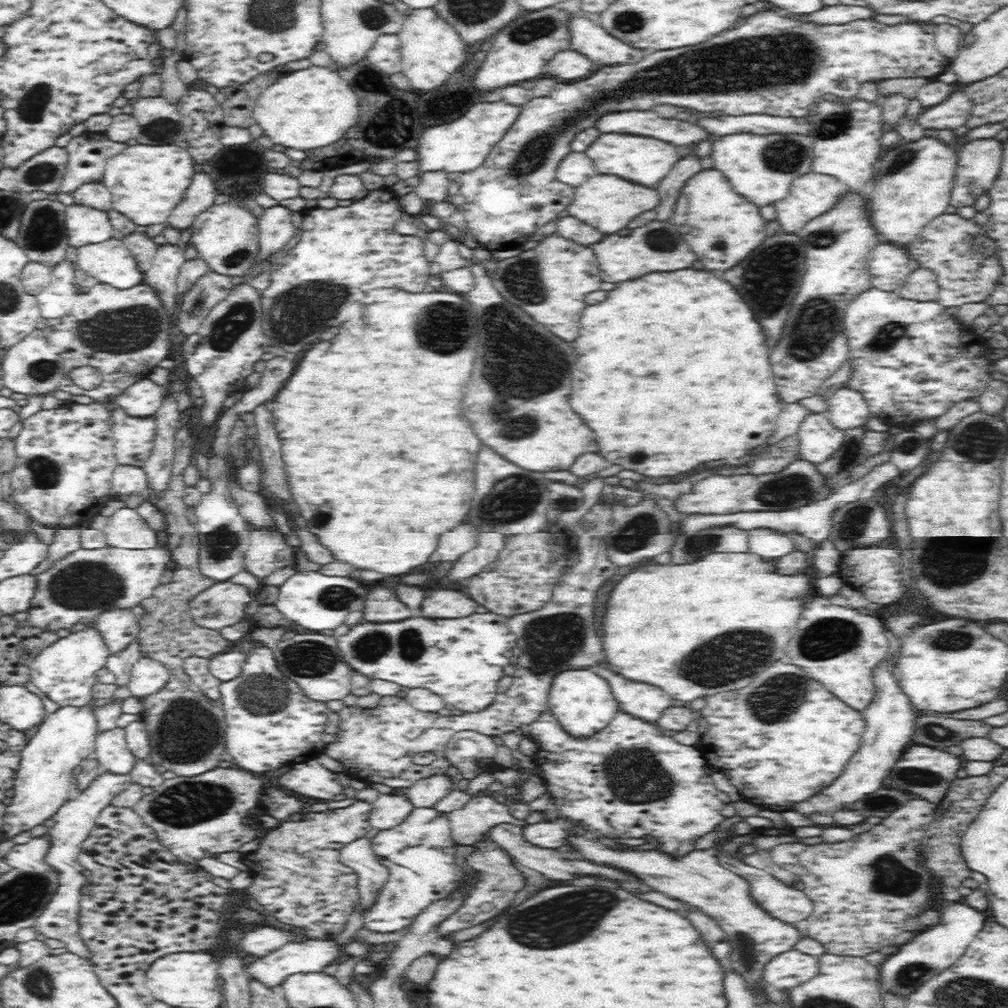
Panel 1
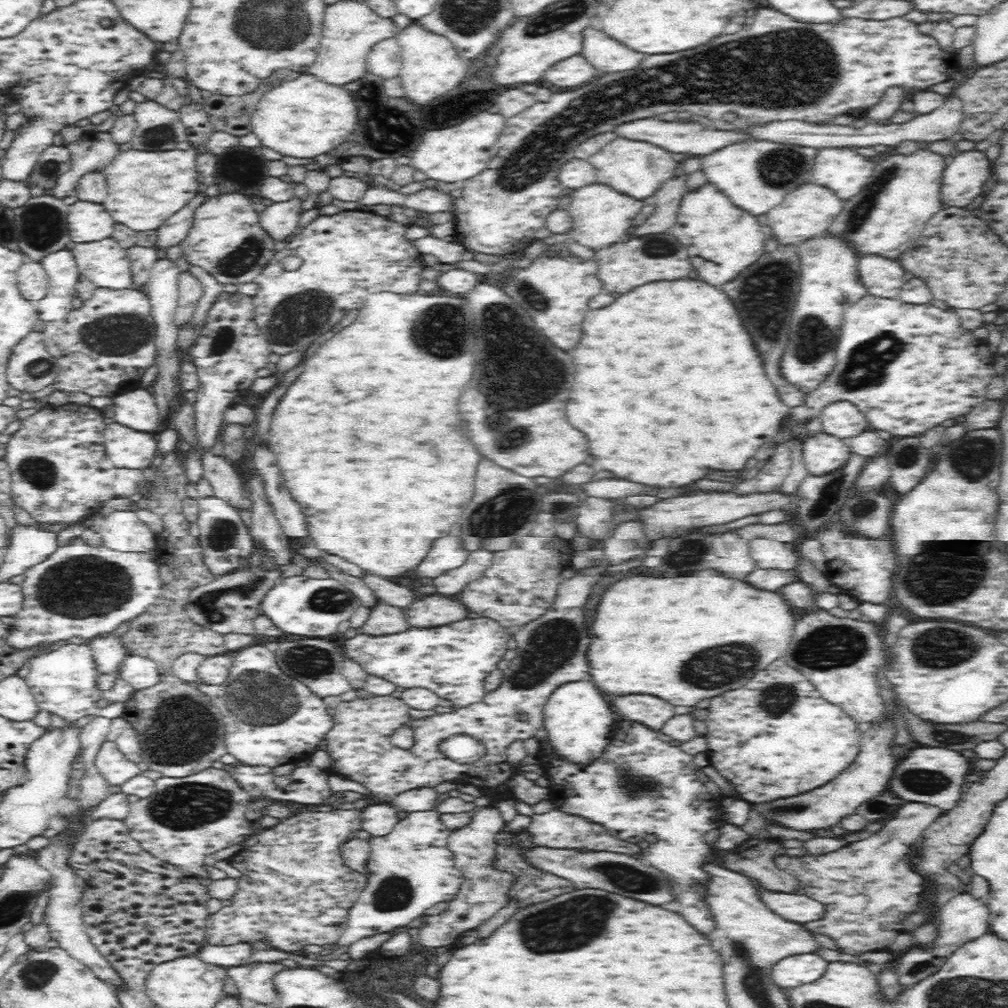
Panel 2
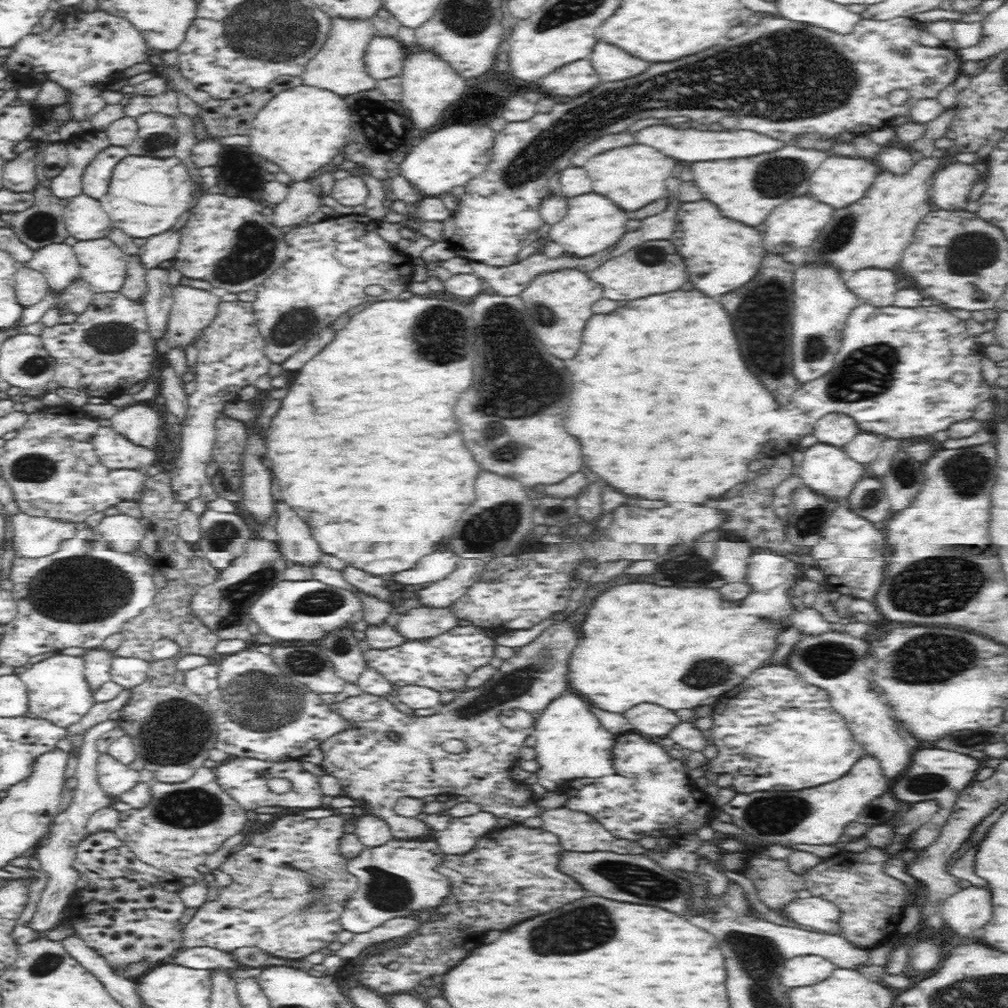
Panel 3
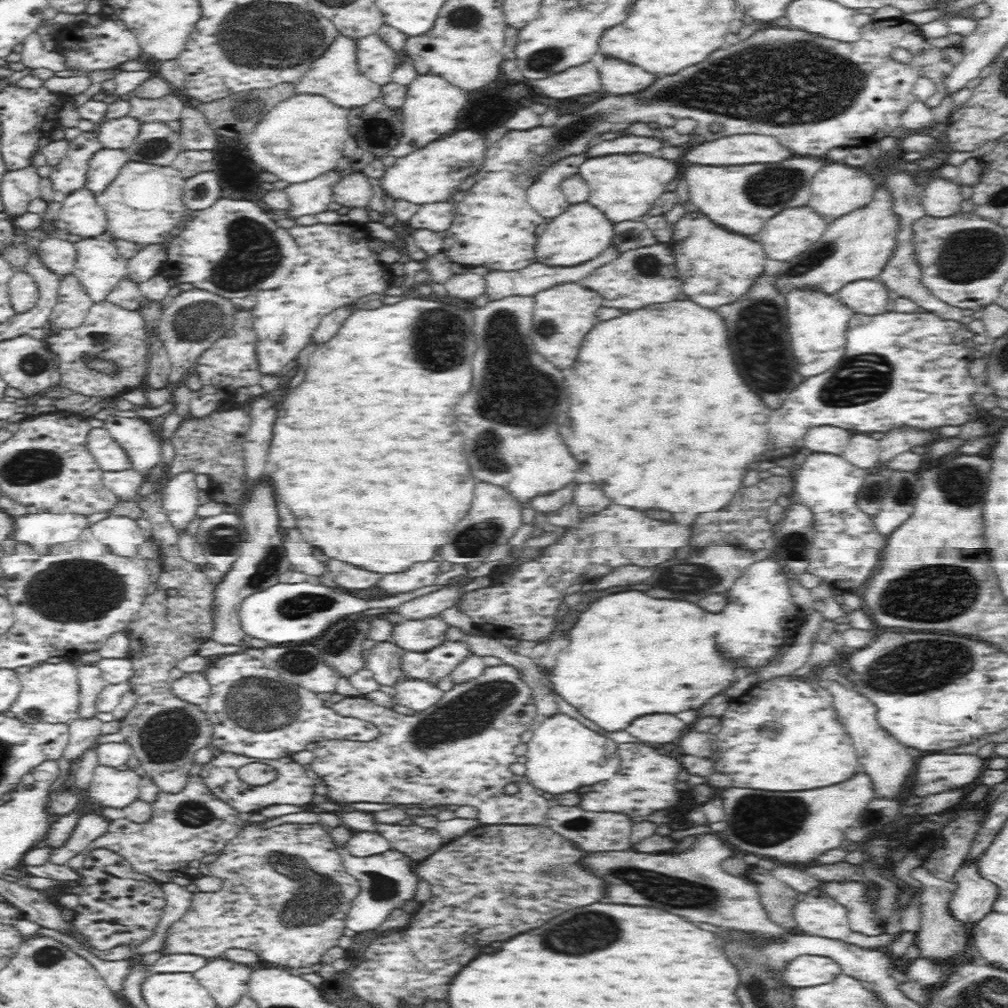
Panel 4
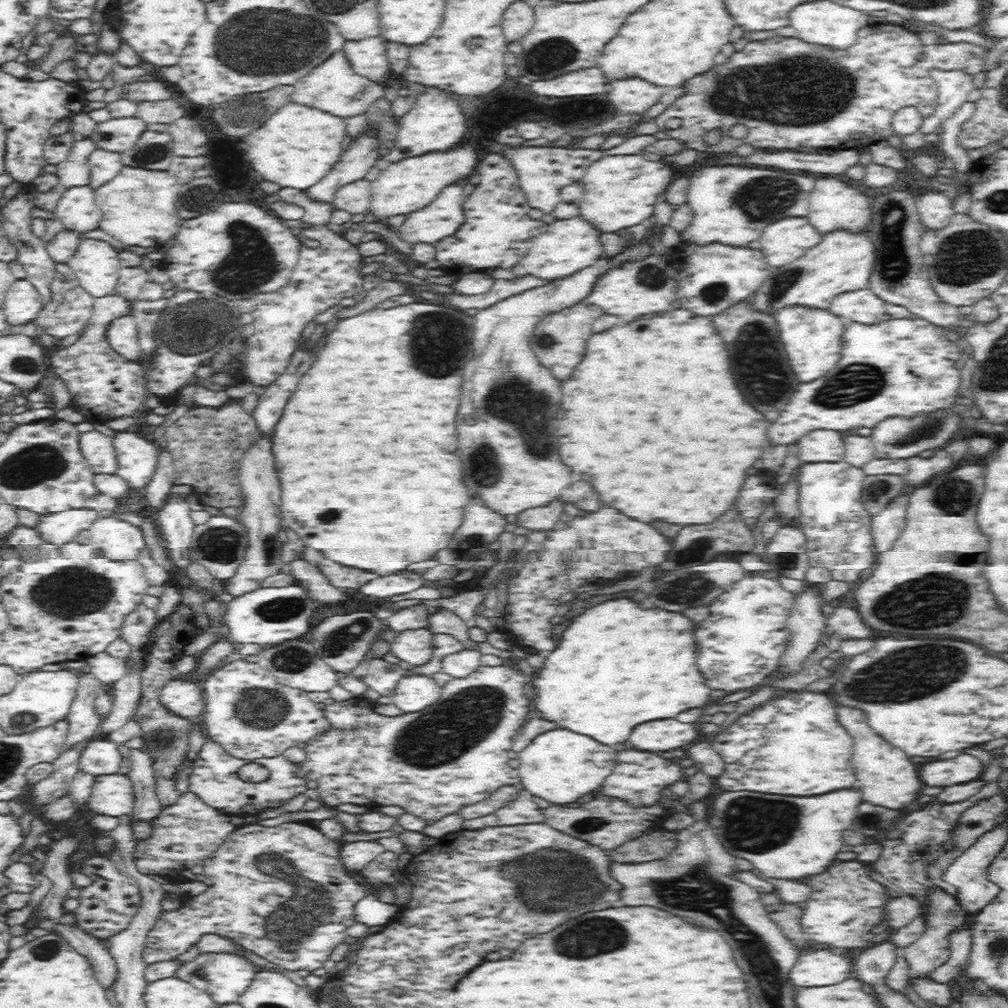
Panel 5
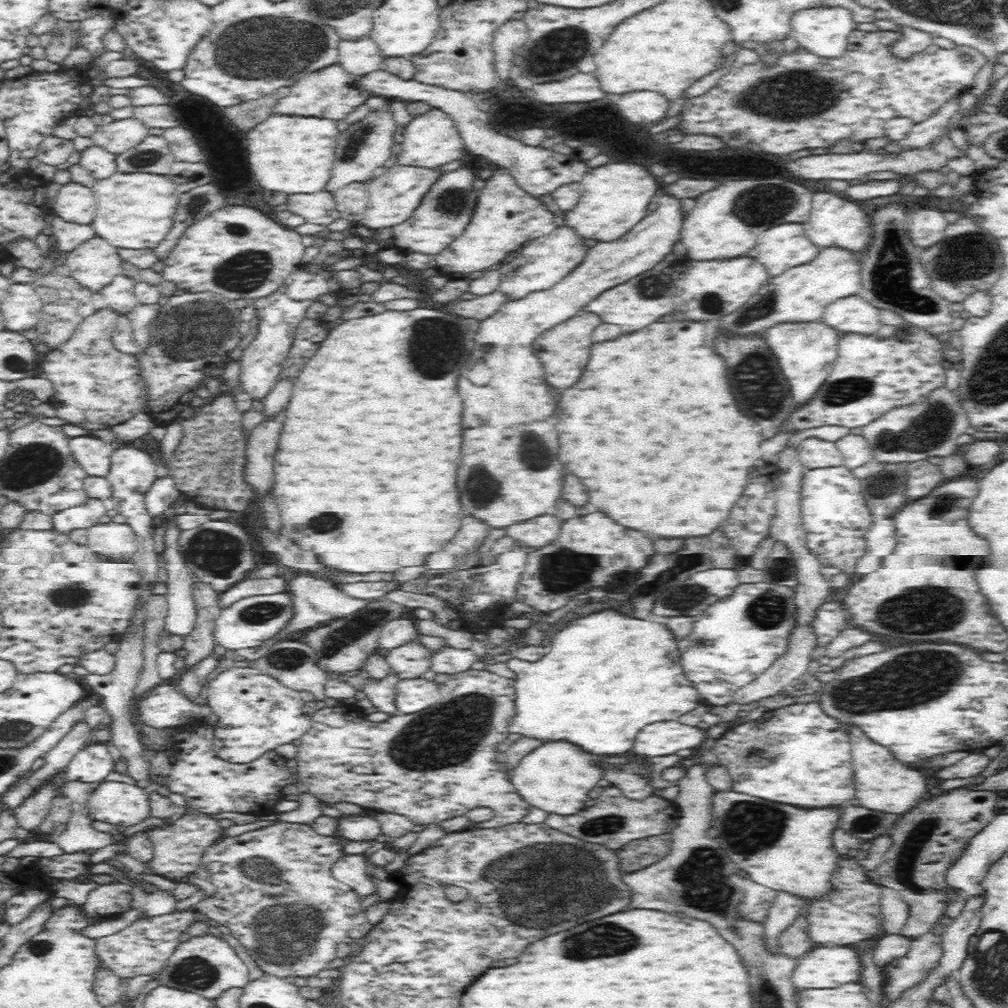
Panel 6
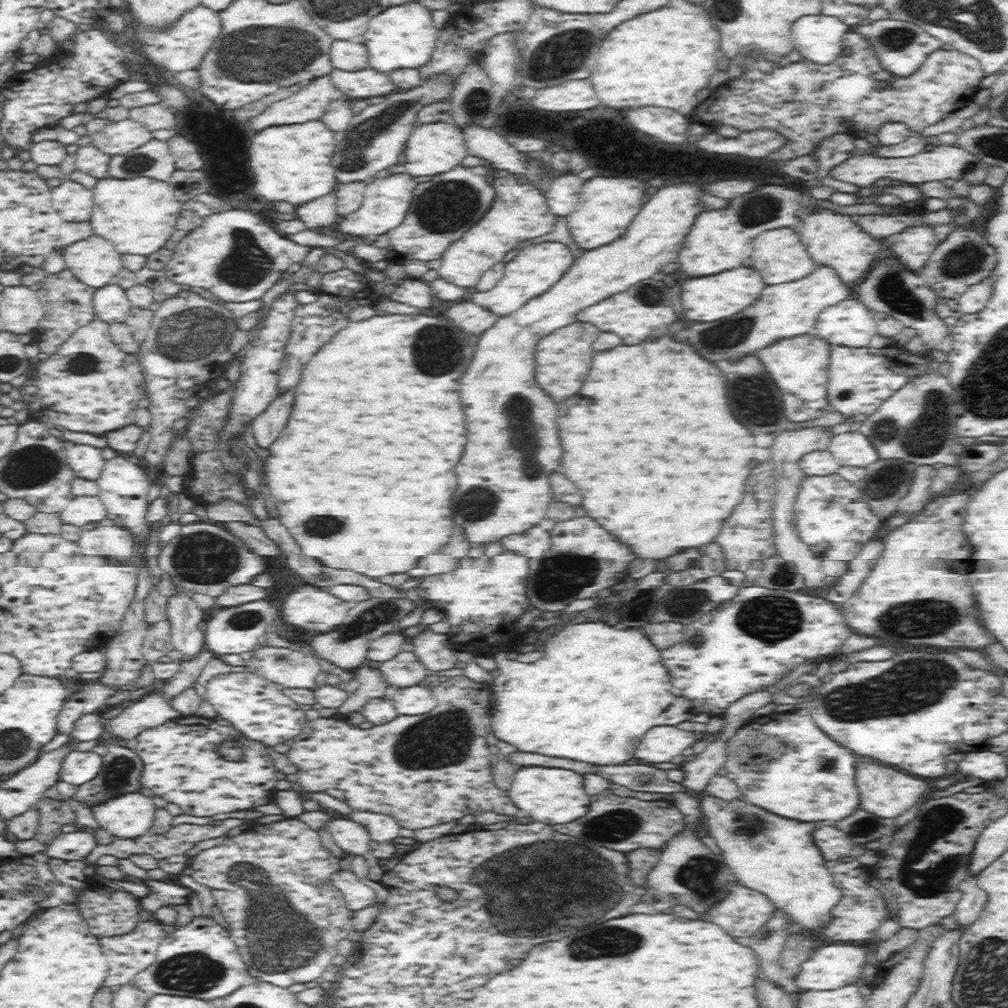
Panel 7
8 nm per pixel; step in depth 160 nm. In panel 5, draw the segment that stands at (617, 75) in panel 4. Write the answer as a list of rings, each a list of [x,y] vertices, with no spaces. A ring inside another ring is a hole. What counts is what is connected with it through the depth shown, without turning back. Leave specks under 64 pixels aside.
[[[624,79],[612,82],[610,86],[611,90],[606,94],[619,114],[644,114],[666,94],[666,88],[640,79]]]

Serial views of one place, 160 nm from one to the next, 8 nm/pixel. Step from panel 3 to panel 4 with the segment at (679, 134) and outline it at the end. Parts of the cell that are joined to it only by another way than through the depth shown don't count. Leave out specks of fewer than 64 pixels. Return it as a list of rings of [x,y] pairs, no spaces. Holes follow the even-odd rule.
[[[744,134],[700,144],[690,154],[681,154],[681,156],[693,164],[732,167],[749,164],[778,164],[791,158],[792,154],[794,152],[780,146],[774,138]]]

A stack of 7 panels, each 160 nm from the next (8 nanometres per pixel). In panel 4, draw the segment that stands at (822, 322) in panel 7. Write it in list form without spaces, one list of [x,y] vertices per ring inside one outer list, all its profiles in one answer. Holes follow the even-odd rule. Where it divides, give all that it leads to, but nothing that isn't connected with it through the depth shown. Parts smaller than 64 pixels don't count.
[[[859,280],[846,284],[836,294],[839,300],[853,315],[876,317],[886,311],[892,300],[889,290],[877,280]]]

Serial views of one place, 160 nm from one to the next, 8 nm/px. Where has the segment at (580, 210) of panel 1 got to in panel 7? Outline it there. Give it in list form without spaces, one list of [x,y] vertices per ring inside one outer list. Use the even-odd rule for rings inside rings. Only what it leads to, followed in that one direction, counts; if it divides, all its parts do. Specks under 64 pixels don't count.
[[[542,242],[526,246],[515,254],[514,258],[505,266],[504,276],[487,291],[476,291],[470,300],[494,314],[496,318],[510,317],[513,312],[523,307],[528,300],[542,296],[558,282],[565,272],[574,264],[575,257],[572,250],[560,242]]]

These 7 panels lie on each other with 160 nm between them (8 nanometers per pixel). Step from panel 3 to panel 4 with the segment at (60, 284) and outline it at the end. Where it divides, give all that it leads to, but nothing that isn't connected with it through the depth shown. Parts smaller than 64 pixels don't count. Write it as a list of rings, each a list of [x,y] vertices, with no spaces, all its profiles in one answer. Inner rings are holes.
[[[47,238],[40,242],[39,256],[48,269],[60,276],[72,273],[76,262],[75,244],[60,238]]]

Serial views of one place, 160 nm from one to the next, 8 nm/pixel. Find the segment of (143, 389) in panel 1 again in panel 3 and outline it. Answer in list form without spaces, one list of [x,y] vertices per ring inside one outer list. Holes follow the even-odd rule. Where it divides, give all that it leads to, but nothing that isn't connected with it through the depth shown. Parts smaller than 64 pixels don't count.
[[[138,402],[116,412],[110,418],[110,427],[137,447],[155,451],[162,421],[152,407]]]

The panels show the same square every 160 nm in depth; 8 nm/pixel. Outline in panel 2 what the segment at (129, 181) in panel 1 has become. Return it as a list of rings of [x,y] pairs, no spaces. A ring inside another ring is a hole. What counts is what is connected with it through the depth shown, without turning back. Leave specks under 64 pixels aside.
[[[196,146],[188,150],[164,152],[144,152],[132,148],[127,151],[120,150],[118,156],[104,168],[110,192],[103,206],[114,223],[142,232],[156,230],[176,215],[201,188],[201,176],[196,170],[198,151]]]

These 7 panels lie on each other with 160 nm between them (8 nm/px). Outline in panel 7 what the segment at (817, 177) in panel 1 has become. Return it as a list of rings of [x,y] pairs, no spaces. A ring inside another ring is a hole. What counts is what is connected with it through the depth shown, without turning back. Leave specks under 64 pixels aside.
[[[792,227],[777,228],[761,232],[755,236],[750,248],[752,266],[762,277],[762,280],[770,286],[786,284],[802,280],[810,276],[818,267],[813,263],[806,248],[802,245],[798,233]]]

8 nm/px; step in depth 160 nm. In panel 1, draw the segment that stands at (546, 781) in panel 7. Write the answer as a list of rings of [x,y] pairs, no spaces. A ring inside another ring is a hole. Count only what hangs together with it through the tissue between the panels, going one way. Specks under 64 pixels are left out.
[[[595,670],[588,672],[562,672],[553,680],[549,693],[549,711],[554,720],[567,736],[575,740],[588,739],[590,736],[604,731],[619,711],[616,700],[613,699],[608,683],[598,676]]]

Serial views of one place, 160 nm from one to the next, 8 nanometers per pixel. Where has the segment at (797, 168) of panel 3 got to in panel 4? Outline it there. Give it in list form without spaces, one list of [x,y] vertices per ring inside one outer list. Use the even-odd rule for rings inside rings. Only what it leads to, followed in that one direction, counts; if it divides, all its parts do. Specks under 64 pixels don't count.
[[[795,155],[780,164],[749,164],[713,167],[693,164],[686,168],[684,180],[692,204],[712,224],[740,236],[758,234],[768,219],[788,208],[806,206],[811,183],[816,172],[824,166],[822,160]]]

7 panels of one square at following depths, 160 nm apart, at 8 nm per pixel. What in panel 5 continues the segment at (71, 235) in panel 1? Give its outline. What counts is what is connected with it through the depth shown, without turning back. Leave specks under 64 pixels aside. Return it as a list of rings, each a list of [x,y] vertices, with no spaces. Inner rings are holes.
[[[74,186],[62,189],[62,196],[52,211],[61,228],[88,233],[100,226],[101,211],[95,202],[90,186]]]

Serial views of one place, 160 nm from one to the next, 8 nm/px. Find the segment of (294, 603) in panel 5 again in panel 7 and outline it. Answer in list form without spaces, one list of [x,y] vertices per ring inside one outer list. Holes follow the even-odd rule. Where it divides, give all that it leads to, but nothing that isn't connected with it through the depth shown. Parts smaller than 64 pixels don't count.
[[[268,598],[243,604],[234,608],[222,608],[206,624],[204,630],[205,650],[213,656],[249,652],[260,644],[268,630],[279,622],[281,602],[268,604]]]

